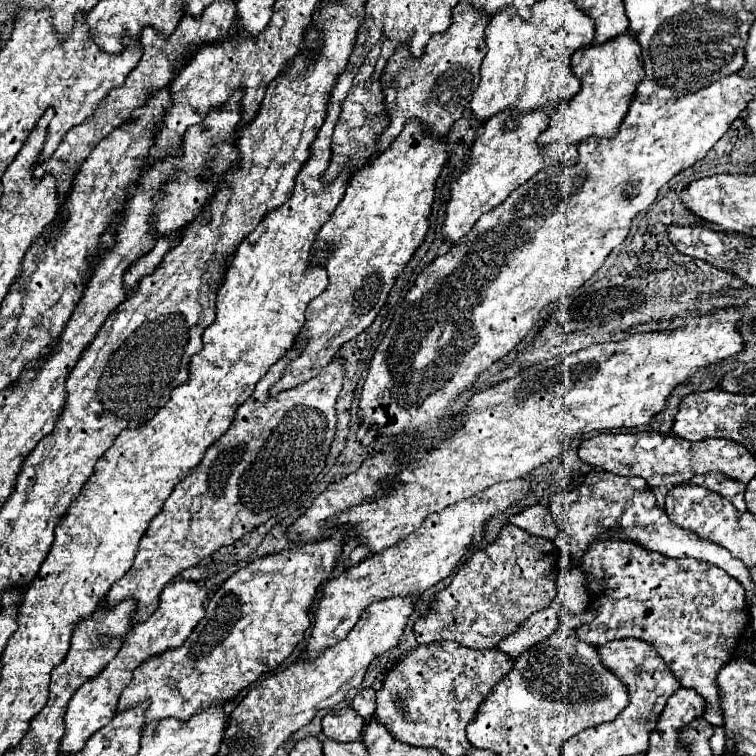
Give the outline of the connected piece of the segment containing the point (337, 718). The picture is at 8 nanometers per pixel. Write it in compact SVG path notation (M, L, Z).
M352 708L328 712L322 720L324 736L330 740L338 740L338 742L360 740L362 728L364 728L364 720Z

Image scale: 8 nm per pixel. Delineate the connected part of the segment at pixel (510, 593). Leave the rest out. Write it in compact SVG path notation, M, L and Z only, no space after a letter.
M504 524L498 538L474 552L458 568L454 580L434 596L428 612L414 624L418 644L454 640L466 648L494 648L530 614L550 606L556 596L558 558L560 550L554 542Z

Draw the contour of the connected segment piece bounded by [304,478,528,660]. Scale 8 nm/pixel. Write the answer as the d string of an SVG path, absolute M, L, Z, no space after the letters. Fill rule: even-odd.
M510 480L490 486L488 490L462 500L454 506L448 506L442 512L430 514L420 528L416 528L406 540L396 546L386 548L380 554L374 554L350 570L342 572L338 578L330 580L314 610L314 626L310 632L310 640L306 644L306 660L316 660L326 648L338 644L346 638L346 634L356 626L360 614L378 600L392 596L408 596L422 594L426 588L438 584L446 576L450 576L456 568L456 562L466 554L470 544L478 544L482 540L484 524L496 512L508 510L512 504L522 500L528 494L528 480Z

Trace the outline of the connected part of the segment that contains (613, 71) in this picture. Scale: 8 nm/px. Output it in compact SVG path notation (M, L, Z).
M630 30L604 44L578 50L572 60L572 66L574 66L574 74L582 82L582 88L570 102L560 104L556 108L554 116L550 118L548 130L538 138L540 144L552 144L560 140L582 142L584 138L590 136L598 136L598 138L616 136L622 120L628 114L632 96L644 78L642 48Z

